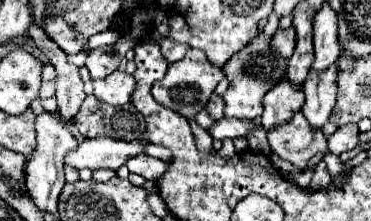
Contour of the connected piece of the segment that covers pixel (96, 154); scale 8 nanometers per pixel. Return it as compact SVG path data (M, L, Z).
M94 137L80 143L78 149L66 155L66 165L82 171L82 169L118 169L126 163L128 157L142 153L142 145L146 141L118 141L112 137Z

